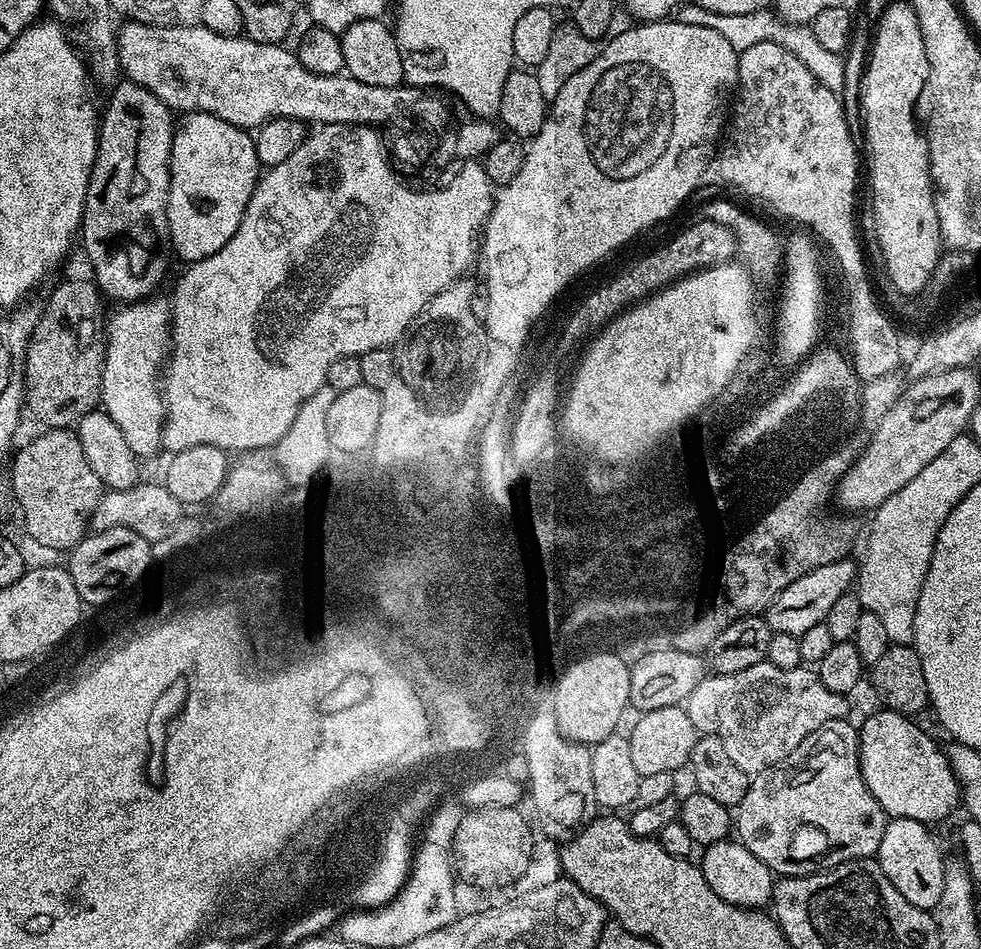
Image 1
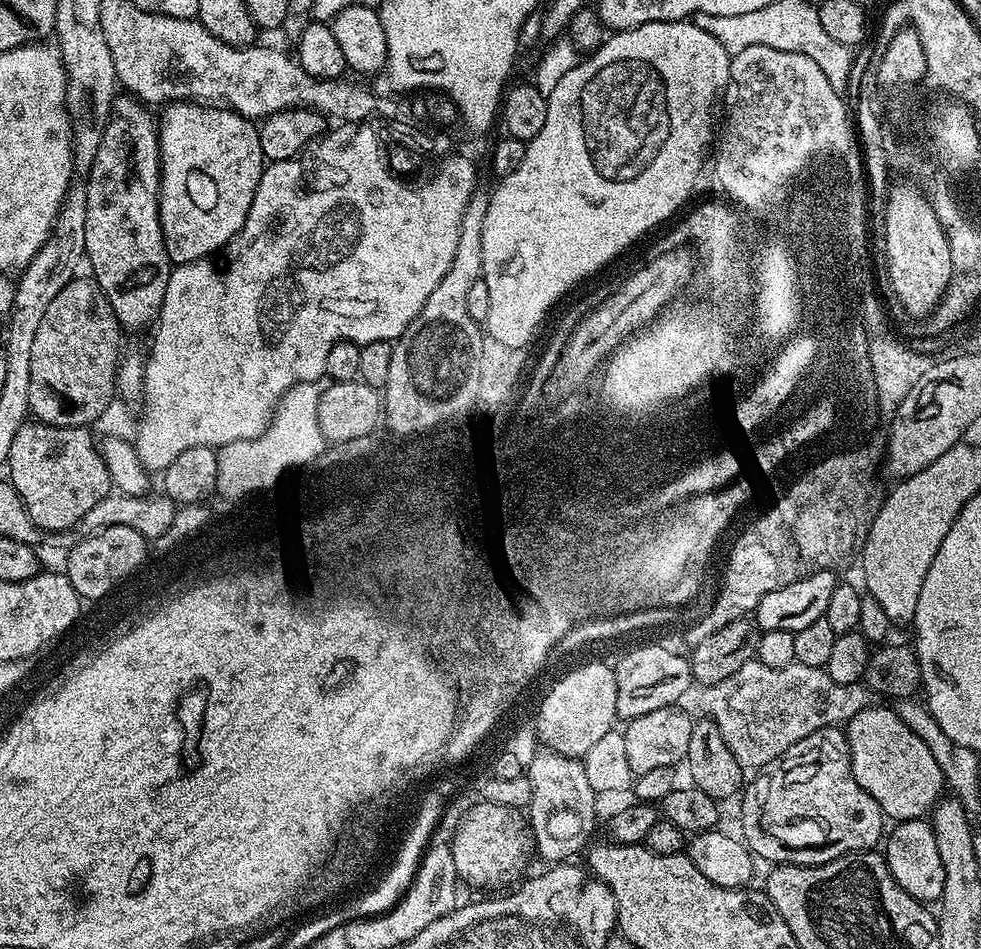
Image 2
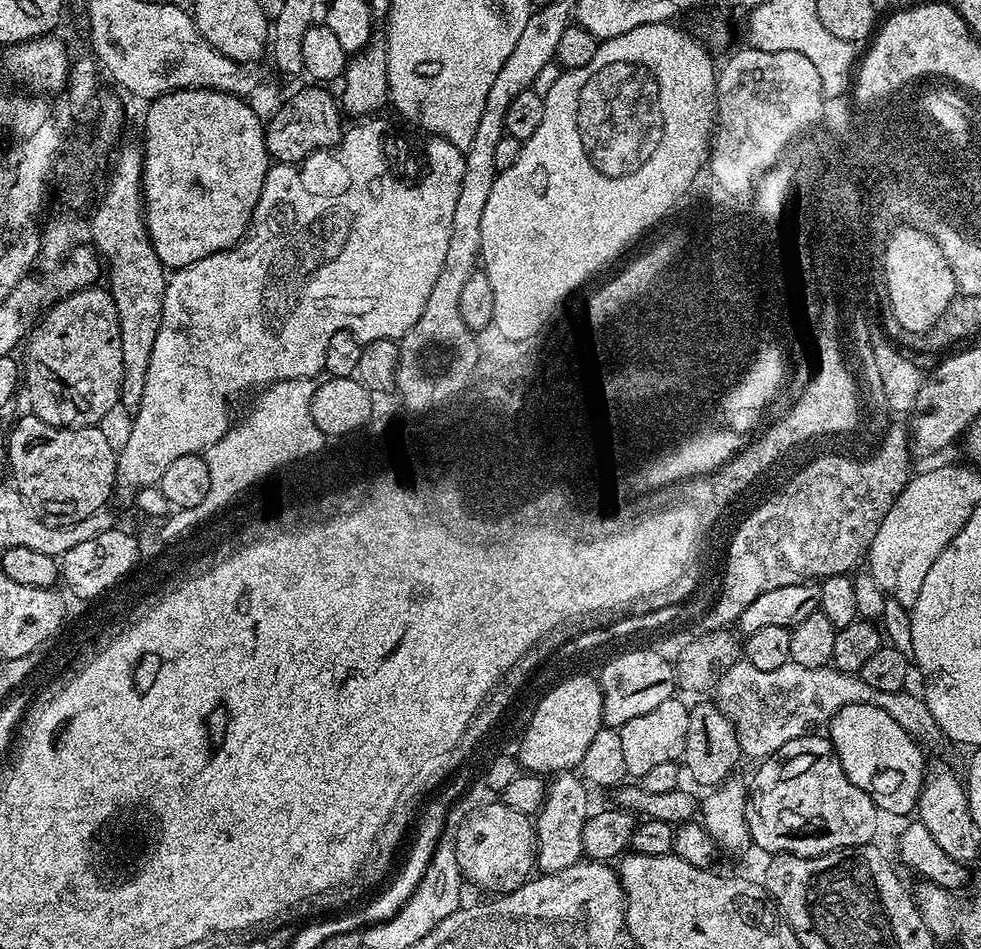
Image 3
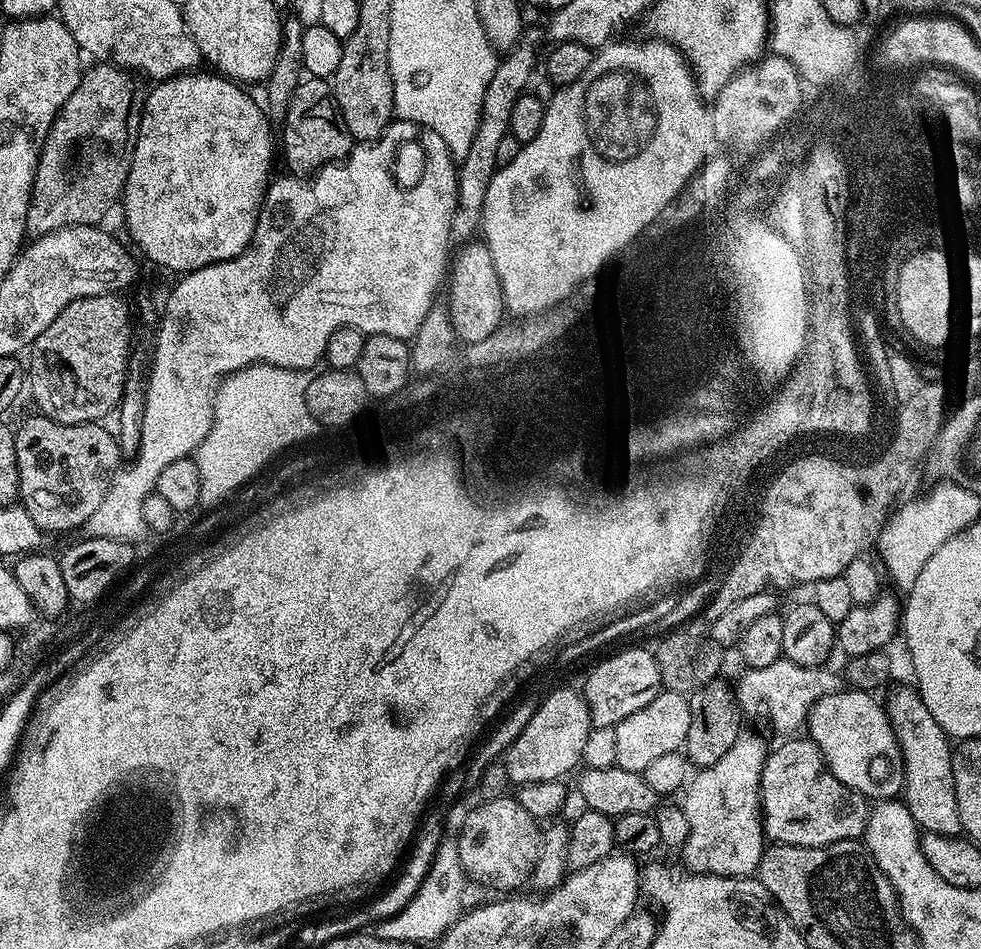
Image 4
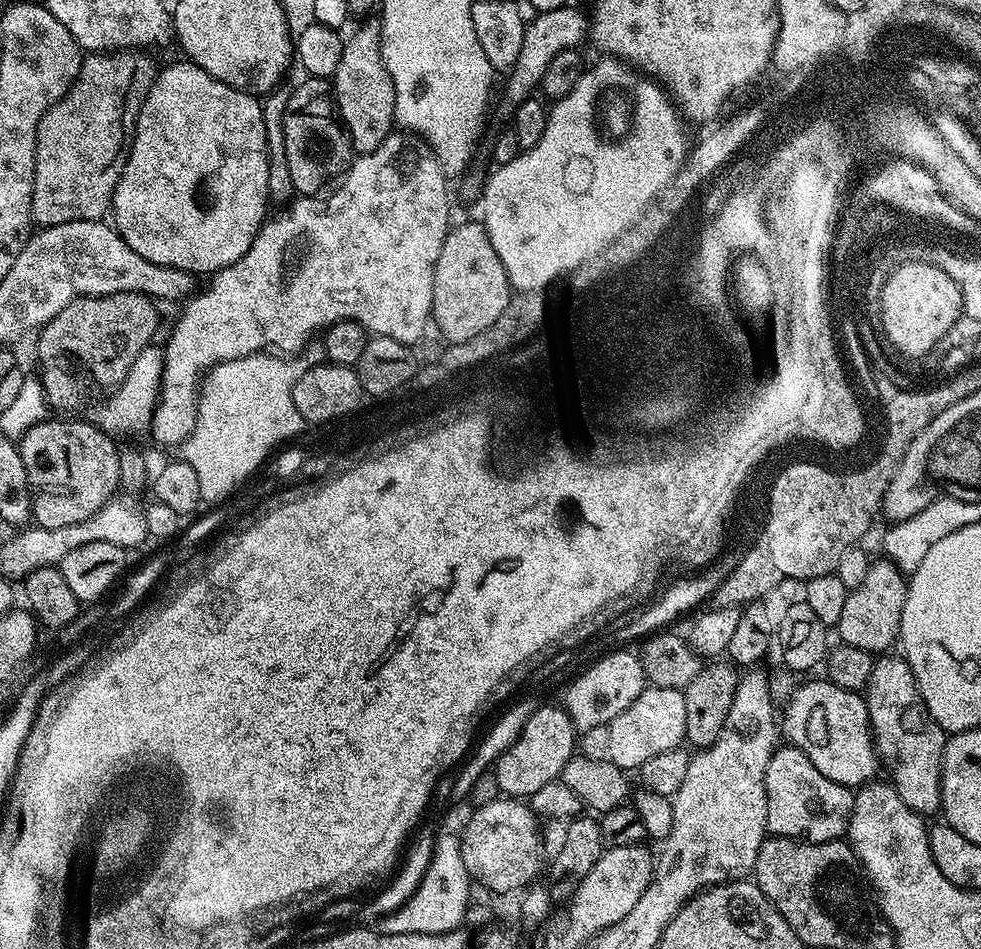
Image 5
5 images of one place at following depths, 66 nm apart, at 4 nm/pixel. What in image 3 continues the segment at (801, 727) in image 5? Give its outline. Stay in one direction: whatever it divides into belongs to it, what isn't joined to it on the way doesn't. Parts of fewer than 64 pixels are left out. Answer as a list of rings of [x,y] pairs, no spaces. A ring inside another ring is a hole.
[[[851,704],[845,708],[839,708],[826,724],[826,735],[832,741],[832,748],[840,760],[842,770],[858,790],[862,790],[881,813],[889,812],[892,816],[904,816],[915,813],[916,803],[920,801],[920,791],[924,785],[926,771],[926,759],[920,753],[921,745],[886,710],[878,710],[878,706],[869,704]]]

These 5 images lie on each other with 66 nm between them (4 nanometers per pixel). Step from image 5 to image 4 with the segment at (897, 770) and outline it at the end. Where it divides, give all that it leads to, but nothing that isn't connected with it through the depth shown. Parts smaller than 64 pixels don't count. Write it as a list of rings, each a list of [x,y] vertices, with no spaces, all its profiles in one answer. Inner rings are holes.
[[[915,687],[894,689],[886,699],[886,713],[904,757],[902,800],[907,804],[916,827],[943,836],[960,836],[962,829],[952,773],[954,748],[949,736],[938,722],[934,722],[934,714],[926,710]]]

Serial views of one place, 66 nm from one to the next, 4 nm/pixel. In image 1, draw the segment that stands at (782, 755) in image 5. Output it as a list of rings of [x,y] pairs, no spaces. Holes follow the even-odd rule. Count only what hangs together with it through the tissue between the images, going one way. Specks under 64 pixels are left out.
[[[848,718],[831,720],[826,722],[826,726],[818,726],[818,730],[814,730],[814,734],[802,738],[798,750],[794,750],[786,758],[782,758],[782,762],[751,777],[746,790],[746,798],[742,798],[742,802],[734,809],[734,832],[740,843],[744,844],[746,850],[750,850],[750,854],[758,857],[767,868],[771,868],[777,877],[808,876],[812,872],[824,872],[847,860],[866,860],[875,857],[890,817],[887,812],[882,810],[882,806],[874,798],[874,794],[870,794],[870,790],[862,778],[860,773],[860,733],[857,725],[855,723],[852,725],[850,721],[851,719]]]

